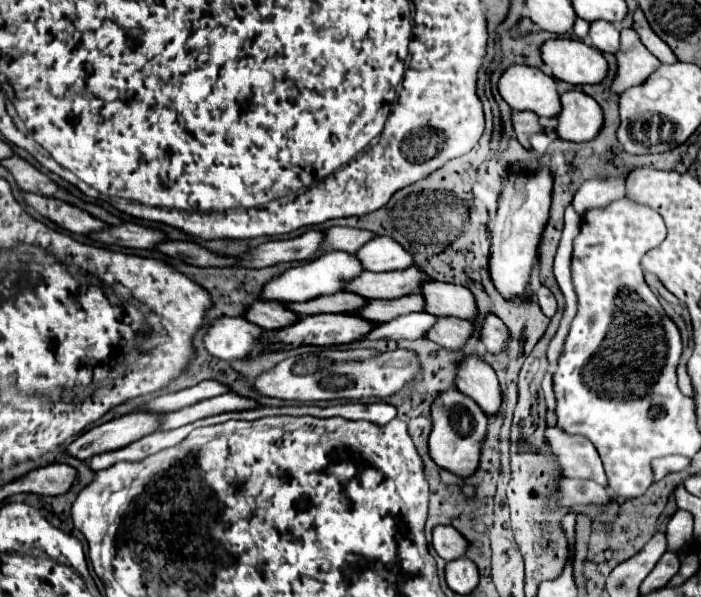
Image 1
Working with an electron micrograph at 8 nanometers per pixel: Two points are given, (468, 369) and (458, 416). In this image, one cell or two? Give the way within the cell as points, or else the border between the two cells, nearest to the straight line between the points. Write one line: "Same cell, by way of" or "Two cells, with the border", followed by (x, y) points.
Two cells, with the border (456, 388), (461, 393), (467, 395), (467, 397), (471, 397), (485, 412), (485, 415), (489, 416)

